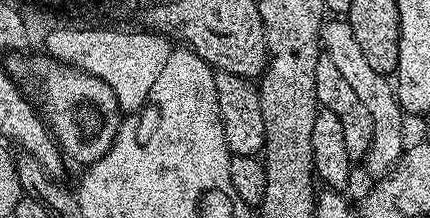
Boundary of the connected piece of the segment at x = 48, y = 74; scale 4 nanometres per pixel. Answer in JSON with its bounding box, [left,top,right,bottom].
[37,57,123,165]

